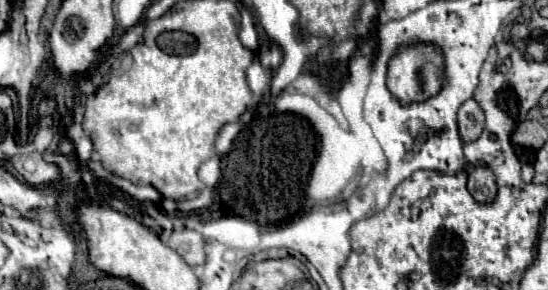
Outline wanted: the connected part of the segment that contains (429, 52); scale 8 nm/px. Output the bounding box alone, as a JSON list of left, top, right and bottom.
[387,42,445,104]

